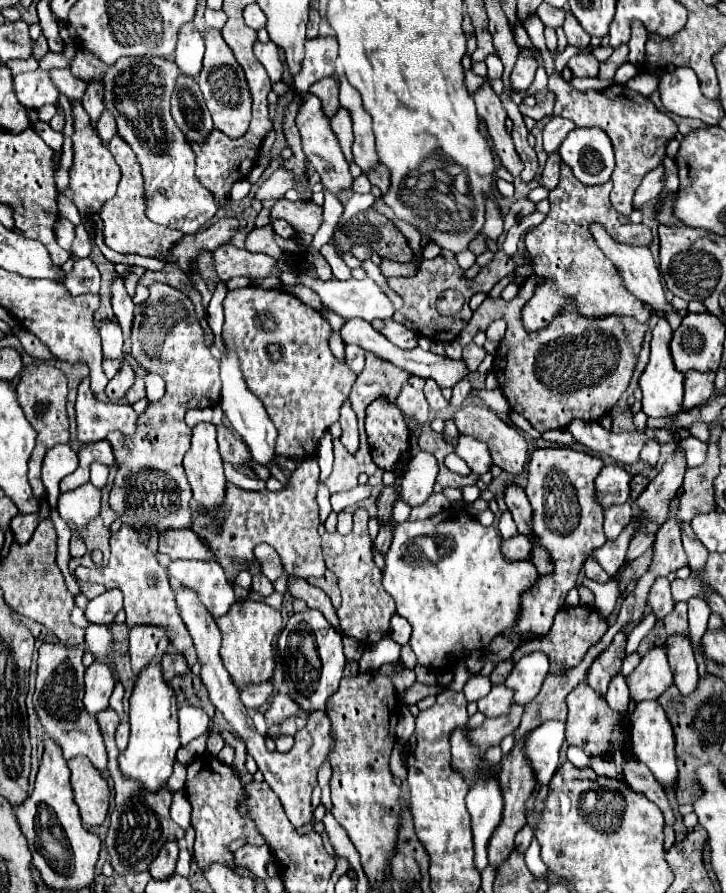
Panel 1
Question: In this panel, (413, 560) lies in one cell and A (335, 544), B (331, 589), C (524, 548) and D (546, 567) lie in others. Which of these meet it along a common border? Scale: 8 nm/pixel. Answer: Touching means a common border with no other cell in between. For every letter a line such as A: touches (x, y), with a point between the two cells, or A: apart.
A: touches (387, 592)
B: apart
C: touches (509, 558)
D: touches (535, 567)

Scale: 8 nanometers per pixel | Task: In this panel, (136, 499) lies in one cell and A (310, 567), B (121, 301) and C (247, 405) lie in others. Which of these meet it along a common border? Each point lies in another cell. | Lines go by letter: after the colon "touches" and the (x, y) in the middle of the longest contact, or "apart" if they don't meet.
A: touches (192, 512)
B: touches (131, 323)
C: touches (221, 383)

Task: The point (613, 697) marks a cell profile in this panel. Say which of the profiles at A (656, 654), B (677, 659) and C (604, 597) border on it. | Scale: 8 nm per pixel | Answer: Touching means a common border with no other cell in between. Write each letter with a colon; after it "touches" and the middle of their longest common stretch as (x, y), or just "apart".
A: touches (627, 686)
B: apart
C: apart

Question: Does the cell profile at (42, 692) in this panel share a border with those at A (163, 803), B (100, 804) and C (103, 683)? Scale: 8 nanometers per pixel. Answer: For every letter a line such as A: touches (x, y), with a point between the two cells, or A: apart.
A: touches (103, 741)
B: touches (89, 759)
C: touches (83, 696)

